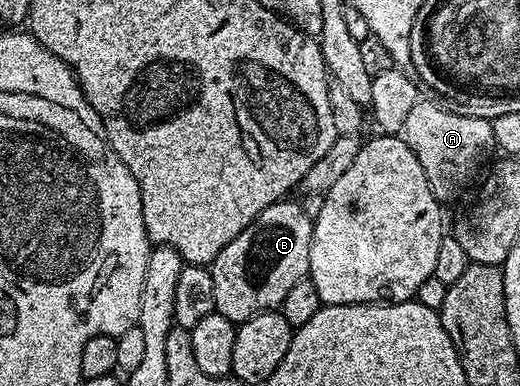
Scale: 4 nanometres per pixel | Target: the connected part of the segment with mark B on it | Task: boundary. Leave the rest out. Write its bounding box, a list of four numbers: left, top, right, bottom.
[208,199,314,323]

